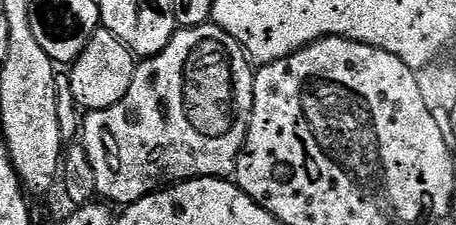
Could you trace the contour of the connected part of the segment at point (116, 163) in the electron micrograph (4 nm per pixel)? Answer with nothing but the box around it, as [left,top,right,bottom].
[82,26,254,208]

